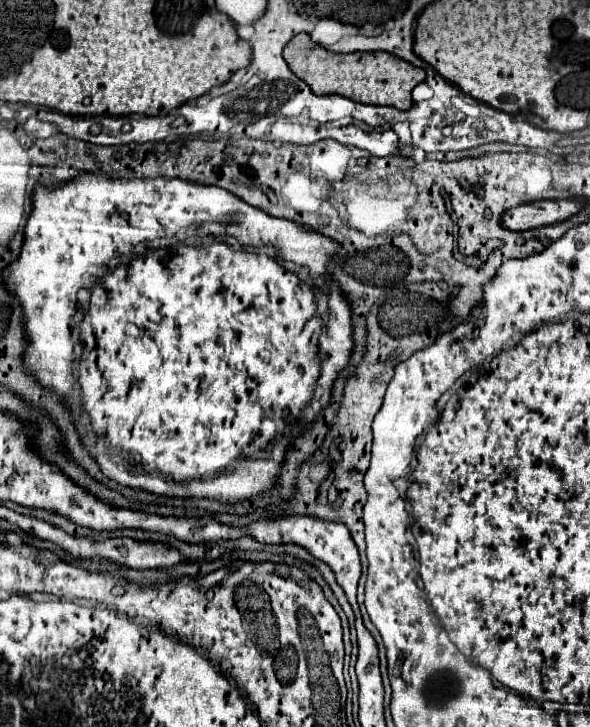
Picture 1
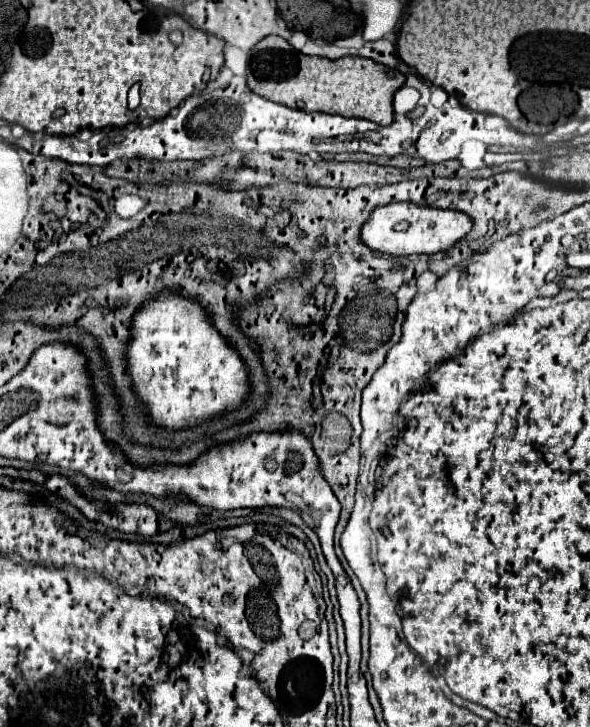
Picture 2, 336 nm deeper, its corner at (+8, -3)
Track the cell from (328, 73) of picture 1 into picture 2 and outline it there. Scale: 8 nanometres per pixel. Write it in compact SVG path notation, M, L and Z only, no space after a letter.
M266 36L250 52L250 66L246 70L252 92L282 102L304 112L326 112L348 118L364 118L382 126L394 120L392 96L406 82L404 74L386 68L378 62L360 56L344 56L328 60L320 56L306 56L296 52L284 38Z

